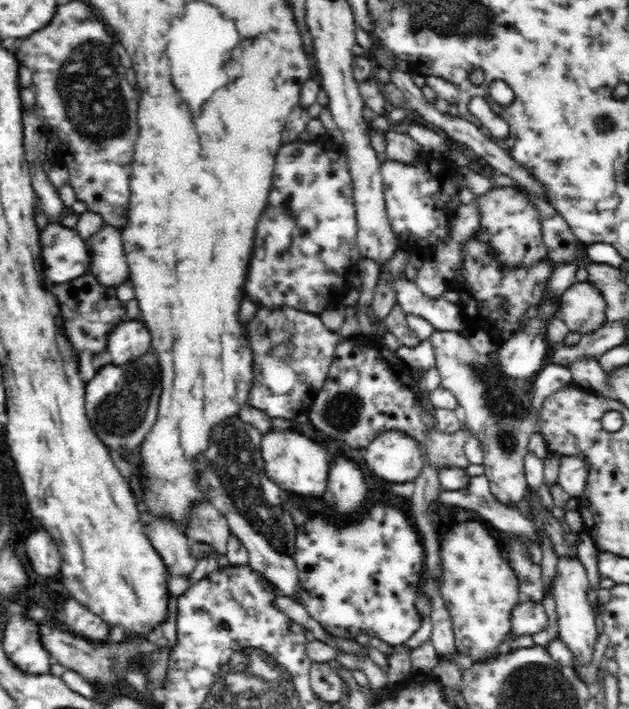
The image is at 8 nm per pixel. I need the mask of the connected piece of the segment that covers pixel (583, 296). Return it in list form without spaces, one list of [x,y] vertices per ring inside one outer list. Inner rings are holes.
[[[578,282],[561,295],[561,318],[571,333],[590,334],[607,323],[607,305],[594,285]]]

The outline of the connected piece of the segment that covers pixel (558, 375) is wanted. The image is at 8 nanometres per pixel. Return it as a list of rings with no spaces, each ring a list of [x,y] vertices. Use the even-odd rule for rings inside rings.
[[[552,364],[540,370],[535,376],[534,392],[531,394],[536,417],[539,416],[544,398],[573,383],[570,368]]]

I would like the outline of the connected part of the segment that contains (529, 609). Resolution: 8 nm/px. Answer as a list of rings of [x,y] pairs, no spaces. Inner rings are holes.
[[[519,602],[511,614],[510,639],[530,636],[547,625],[547,614],[541,602]]]

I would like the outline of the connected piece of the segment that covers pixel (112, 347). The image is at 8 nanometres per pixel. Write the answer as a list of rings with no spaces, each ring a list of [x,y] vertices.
[[[126,319],[108,335],[107,348],[116,366],[140,359],[151,351],[151,331],[141,320]]]

